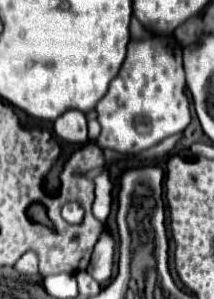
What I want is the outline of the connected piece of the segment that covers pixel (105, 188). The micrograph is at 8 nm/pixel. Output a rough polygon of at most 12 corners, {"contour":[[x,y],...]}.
{"contour":[[104,169],[94,177],[94,217],[106,223],[112,207],[112,179]]}

